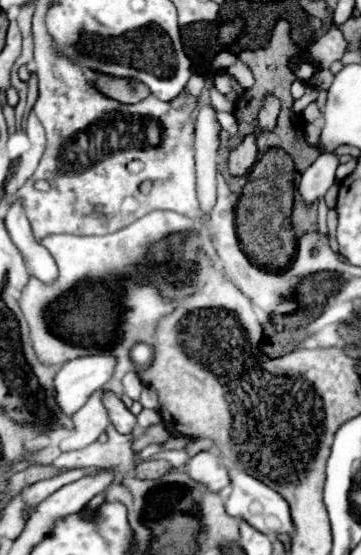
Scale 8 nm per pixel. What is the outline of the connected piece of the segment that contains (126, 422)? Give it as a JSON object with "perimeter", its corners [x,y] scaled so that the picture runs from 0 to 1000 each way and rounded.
{"perimeter":[[[307,706],[291,710],[291,732],[302,739],[302,753],[307,753],[313,768],[324,771],[324,778],[363,782],[380,771],[380,753],[341,732],[341,724],[319,710],[307,710]]]}

